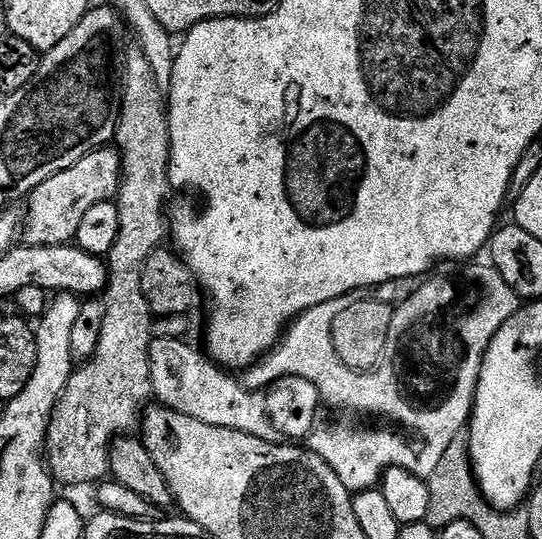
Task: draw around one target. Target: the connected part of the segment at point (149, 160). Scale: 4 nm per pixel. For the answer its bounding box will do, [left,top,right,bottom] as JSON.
[44,48,170,486]

